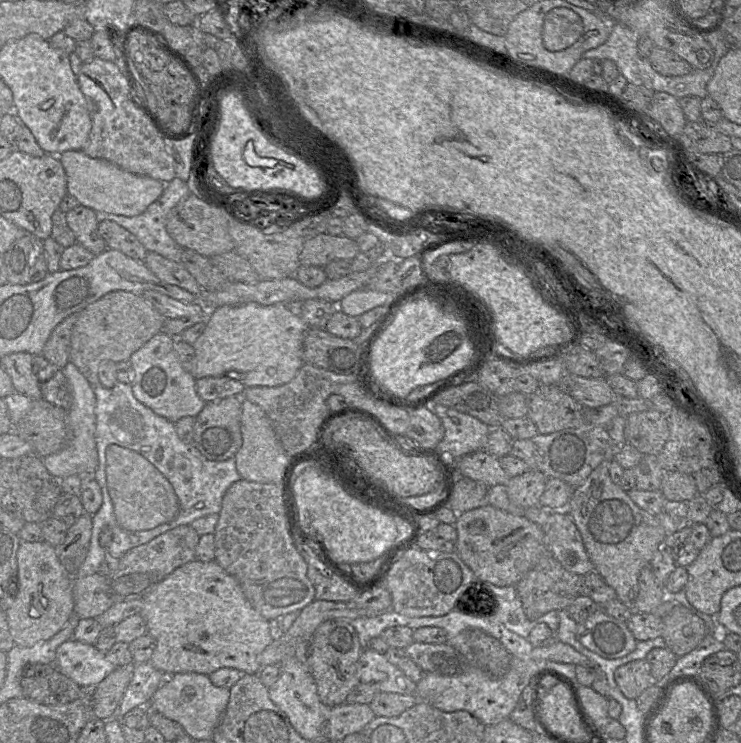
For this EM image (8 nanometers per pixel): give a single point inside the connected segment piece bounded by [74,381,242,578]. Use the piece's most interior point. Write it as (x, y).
(151, 481)

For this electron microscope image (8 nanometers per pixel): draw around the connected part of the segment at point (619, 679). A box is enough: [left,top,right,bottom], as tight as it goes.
[614,659,653,700]

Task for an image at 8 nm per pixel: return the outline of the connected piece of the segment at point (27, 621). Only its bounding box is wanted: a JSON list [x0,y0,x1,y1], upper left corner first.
[5,541,74,647]

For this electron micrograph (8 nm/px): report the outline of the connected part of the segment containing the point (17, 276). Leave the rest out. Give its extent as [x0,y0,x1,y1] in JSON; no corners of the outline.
[3,229,49,284]

